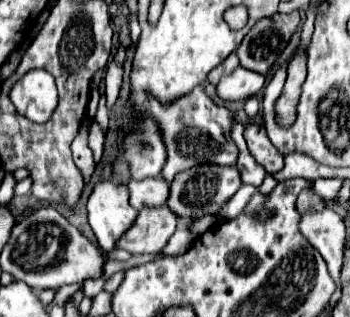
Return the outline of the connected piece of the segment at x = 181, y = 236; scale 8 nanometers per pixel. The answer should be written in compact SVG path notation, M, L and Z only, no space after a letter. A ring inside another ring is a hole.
M178 227L176 229L176 233L170 237L170 241L168 241L168 245L160 251L164 257L166 255L182 255L182 253L186 253L188 249L190 249L190 245L192 245L192 235L188 233L188 229L186 227Z

